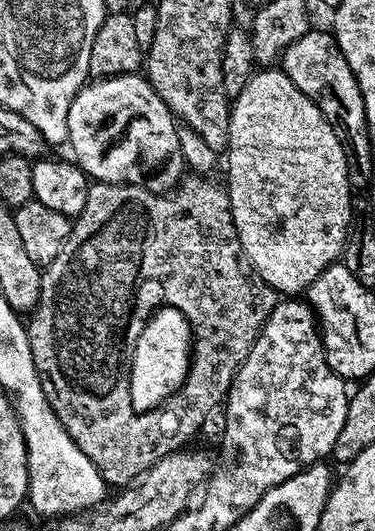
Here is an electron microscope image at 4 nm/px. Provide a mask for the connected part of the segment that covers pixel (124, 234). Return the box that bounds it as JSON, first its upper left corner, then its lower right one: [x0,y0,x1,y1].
[27,173,279,489]

